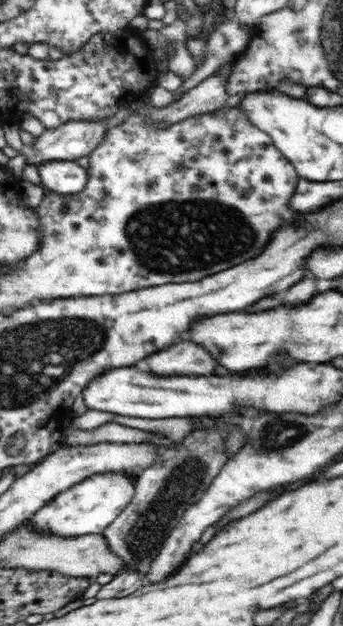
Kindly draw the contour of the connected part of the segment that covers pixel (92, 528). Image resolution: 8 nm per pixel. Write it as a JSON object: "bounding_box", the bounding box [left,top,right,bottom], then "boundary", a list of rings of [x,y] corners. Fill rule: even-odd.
{"bounding_box":[27,473,136,538],"boundary":[[[98,473],[81,480],[78,484],[59,492],[27,521],[40,533],[55,534],[62,538],[88,534],[103,534],[118,518],[135,493],[136,480],[130,473]]]}

